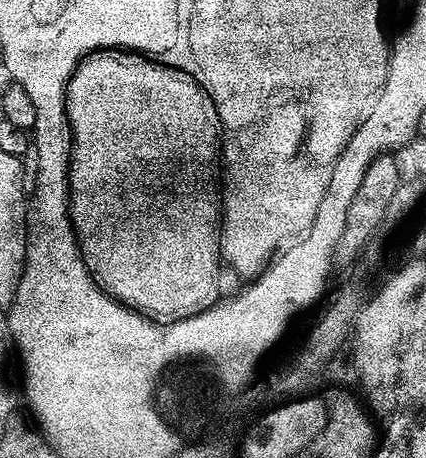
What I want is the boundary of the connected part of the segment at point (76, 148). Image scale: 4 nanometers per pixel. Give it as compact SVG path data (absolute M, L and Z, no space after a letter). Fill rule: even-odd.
M99 49L90 54L86 64L74 66L71 78L65 82L63 102L67 108L67 121L71 124L71 166L67 176L67 196L71 225L75 229L75 238L79 244L79 256L91 272L91 278L119 304L164 322L189 319L201 311L211 309L221 297L221 202L216 197L199 197L199 185L203 185L203 179L209 175L209 169L215 161L215 129L219 129L219 125L215 125L215 109L211 109L211 101L207 101L207 97L203 97L203 93L199 93L199 89L191 85L191 77L167 77L167 69L159 69L159 65L106 64L113 59L116 59L115 51Z

